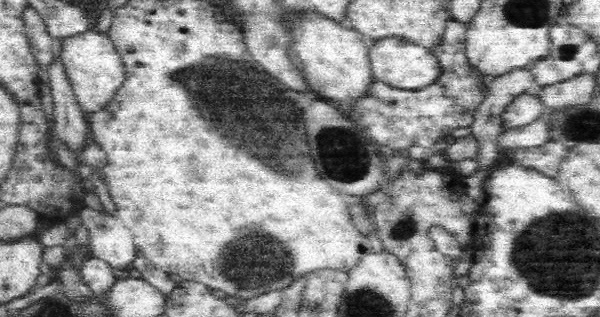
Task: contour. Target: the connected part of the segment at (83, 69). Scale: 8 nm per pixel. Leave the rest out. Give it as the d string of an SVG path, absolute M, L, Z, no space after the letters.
M94 29L79 36L67 37L61 43L59 62L73 90L76 102L84 112L98 111L113 97L116 89L119 89L126 79L126 64L122 54L108 32Z

